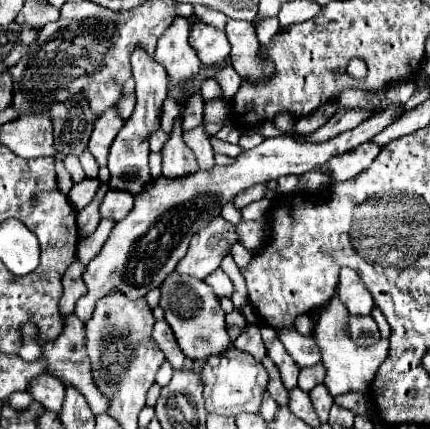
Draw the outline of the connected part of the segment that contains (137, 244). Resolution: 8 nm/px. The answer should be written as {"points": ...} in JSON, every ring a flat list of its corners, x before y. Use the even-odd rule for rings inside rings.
{"points":[[391,103,383,111,365,119,355,129,341,133,339,137,319,145,297,143,295,139,281,135,265,139,255,149,241,151,231,165,225,167,215,165,213,169,197,171,193,175,177,179,167,177,151,179,143,187,143,191,135,195,135,207,123,221,115,223,109,239,105,241,105,247,87,265,85,283,89,291,77,301,75,307,77,317,81,321,87,321,87,317,91,317,93,313,95,301,115,289,131,299,139,299,145,297,151,289,159,287,165,281,165,277,177,267,181,257,187,253,189,241,197,233,197,229,207,225,213,217,217,217,221,213,221,207,233,201,237,193,241,193,243,189,249,189,257,183,279,179,283,175,307,173,319,163,327,161,327,157,333,157,335,153,345,153,347,149,373,139,401,115,403,115,403,103]]}

